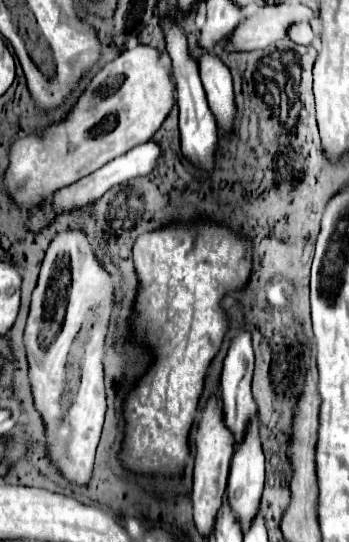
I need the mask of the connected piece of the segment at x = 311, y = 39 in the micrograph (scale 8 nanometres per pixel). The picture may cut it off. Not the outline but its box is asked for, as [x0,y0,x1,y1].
[288,21,321,50]

